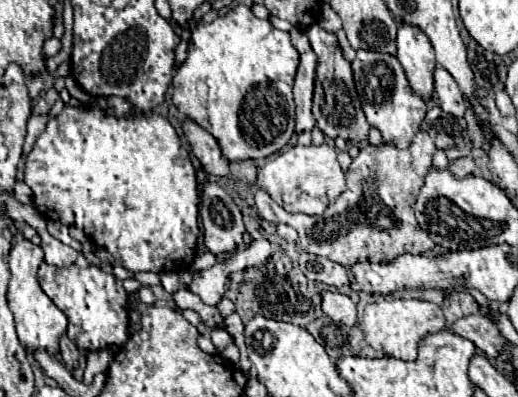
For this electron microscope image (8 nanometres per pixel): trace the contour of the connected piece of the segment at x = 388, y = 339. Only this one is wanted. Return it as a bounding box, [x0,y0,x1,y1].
[363,297,445,361]

